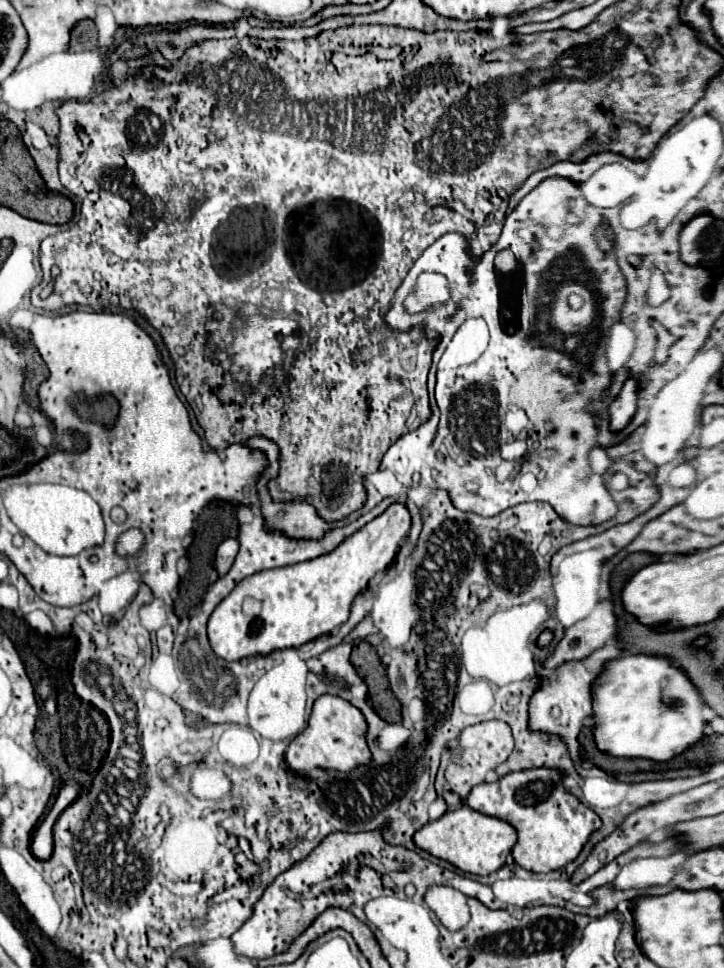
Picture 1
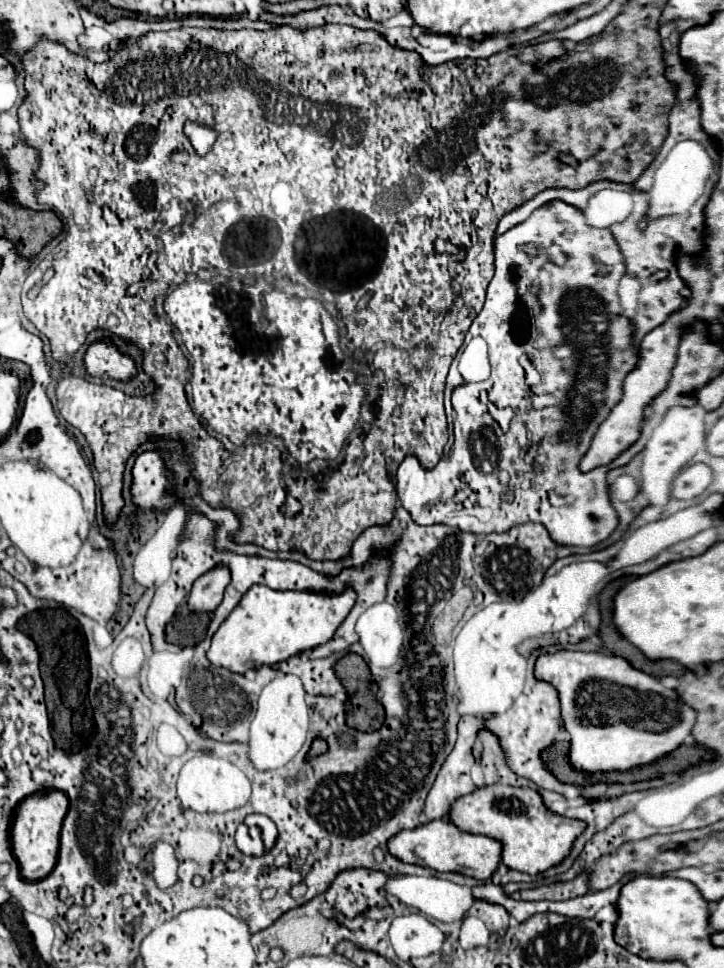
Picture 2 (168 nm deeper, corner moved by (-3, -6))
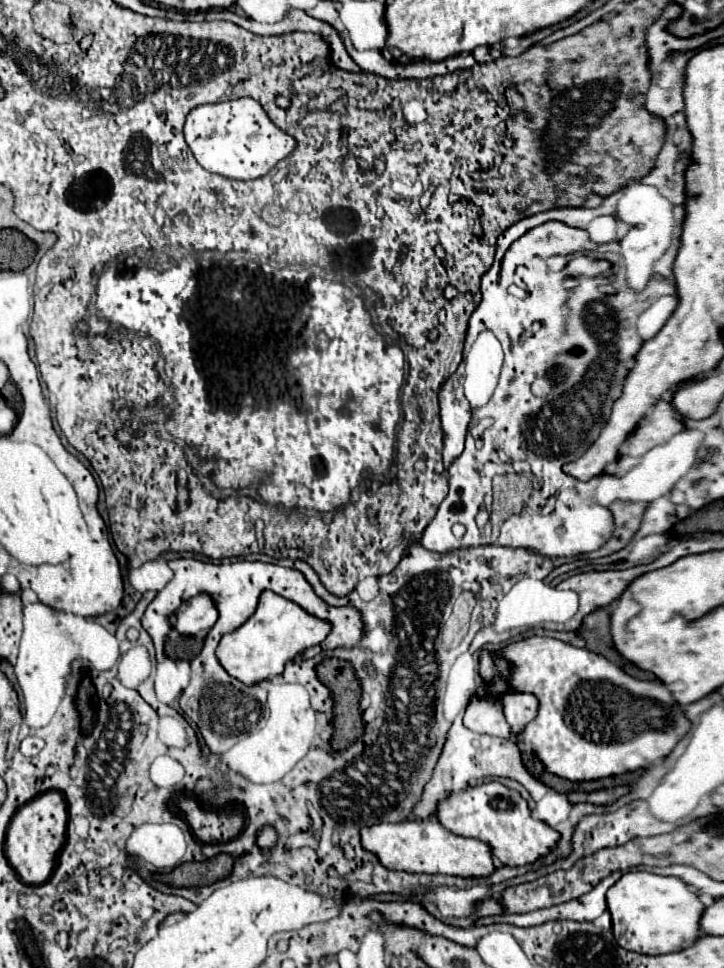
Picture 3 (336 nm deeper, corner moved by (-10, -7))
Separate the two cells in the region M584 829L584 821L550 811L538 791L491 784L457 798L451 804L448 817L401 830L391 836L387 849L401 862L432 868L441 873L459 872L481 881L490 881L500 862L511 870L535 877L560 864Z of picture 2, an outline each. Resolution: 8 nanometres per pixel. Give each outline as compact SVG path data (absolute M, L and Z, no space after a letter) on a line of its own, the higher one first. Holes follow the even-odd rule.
M491 784L476 788L465 796L457 798L448 812L448 820L459 830L468 834L480 834L499 841L502 846L501 863L511 870L519 870L531 876L541 876L546 870L560 864L570 853L572 844L579 833L584 833L584 821L559 816L550 811L538 791L503 784Z
M448 817L431 820L417 828L401 830L387 841L387 849L395 858L416 866L432 868L437 872L454 872L481 881L490 881L501 862L502 846L497 840L480 834L459 830Z

